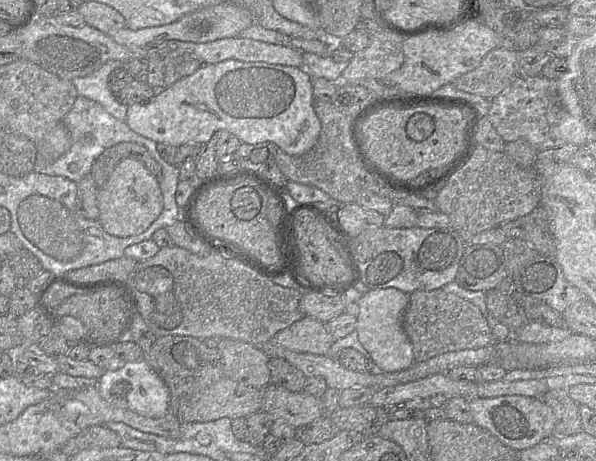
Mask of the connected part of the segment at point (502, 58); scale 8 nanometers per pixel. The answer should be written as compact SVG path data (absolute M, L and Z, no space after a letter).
M497 47L473 69L453 80L458 89L486 99L493 99L508 88L516 75L517 51Z

